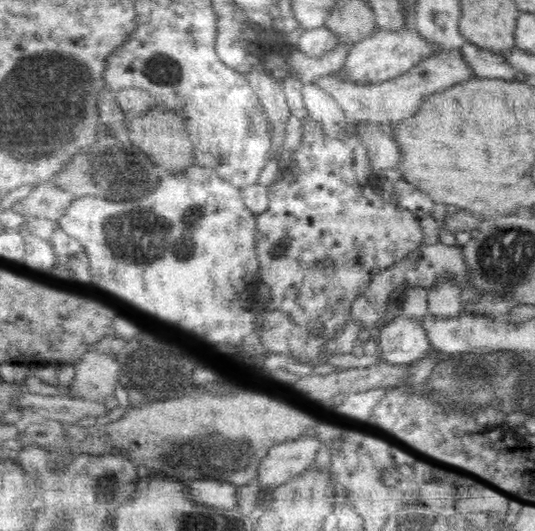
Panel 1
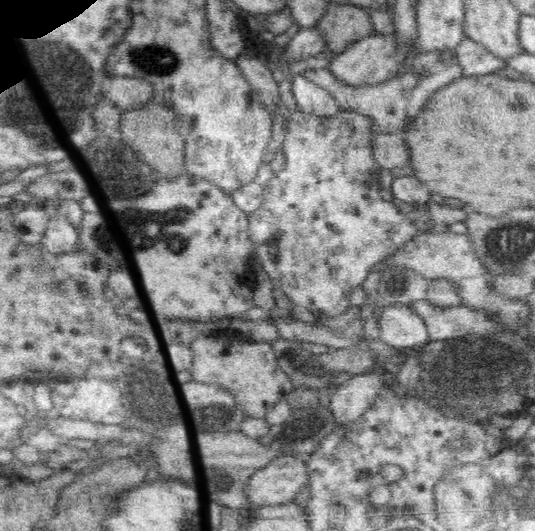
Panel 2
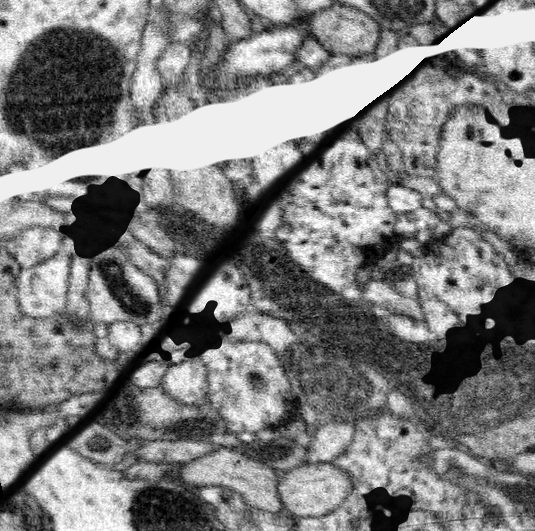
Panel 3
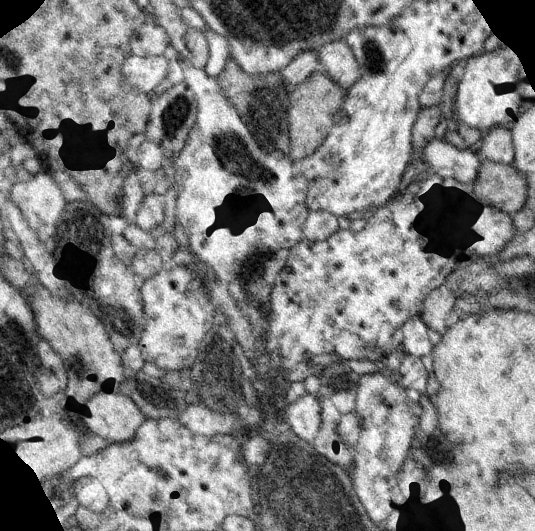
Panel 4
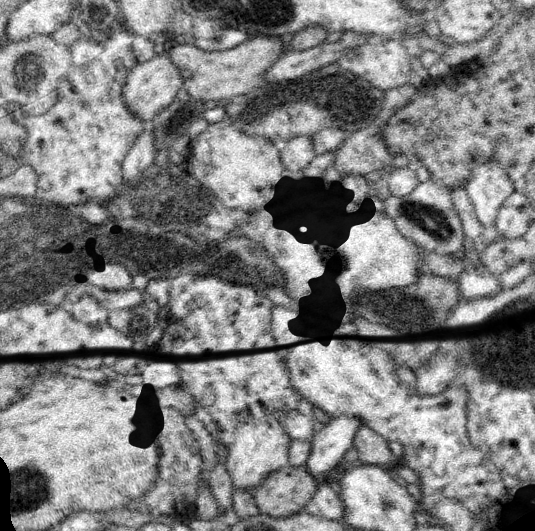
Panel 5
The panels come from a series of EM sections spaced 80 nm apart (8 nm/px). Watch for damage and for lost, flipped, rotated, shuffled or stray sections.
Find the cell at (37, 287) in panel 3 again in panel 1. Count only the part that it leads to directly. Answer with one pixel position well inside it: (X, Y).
(40, 261)

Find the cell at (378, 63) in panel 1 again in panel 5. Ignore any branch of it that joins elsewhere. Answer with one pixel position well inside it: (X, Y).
(259, 448)

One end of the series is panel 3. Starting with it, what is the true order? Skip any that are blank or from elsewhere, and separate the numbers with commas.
3, 5, 4, 2, 1

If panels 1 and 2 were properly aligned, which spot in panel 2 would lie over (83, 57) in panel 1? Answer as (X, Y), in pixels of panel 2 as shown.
(72, 48)

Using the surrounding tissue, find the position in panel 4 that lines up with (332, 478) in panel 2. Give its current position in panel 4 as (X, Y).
(143, 449)

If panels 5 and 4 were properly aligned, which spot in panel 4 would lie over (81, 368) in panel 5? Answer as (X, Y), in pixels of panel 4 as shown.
(428, 416)

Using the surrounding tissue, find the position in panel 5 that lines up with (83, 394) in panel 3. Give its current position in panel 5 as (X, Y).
(418, 107)

